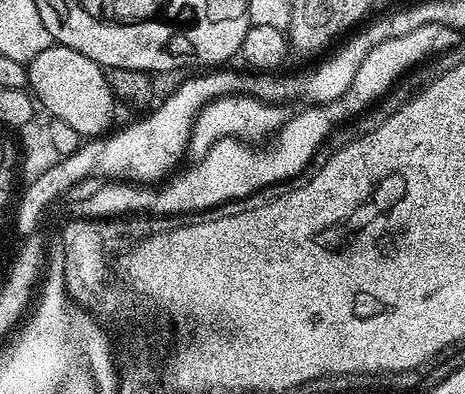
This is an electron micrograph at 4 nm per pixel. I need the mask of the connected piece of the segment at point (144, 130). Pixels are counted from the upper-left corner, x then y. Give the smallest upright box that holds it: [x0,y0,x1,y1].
[27,66,241,210]

